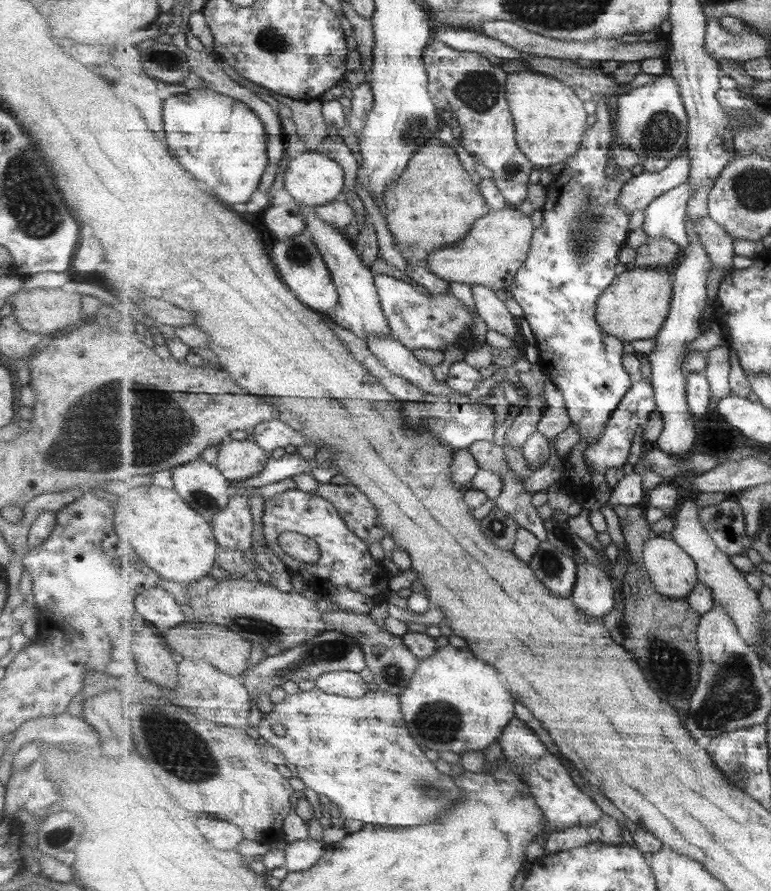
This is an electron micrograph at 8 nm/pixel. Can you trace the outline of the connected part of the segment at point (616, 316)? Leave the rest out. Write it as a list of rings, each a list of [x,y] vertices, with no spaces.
[[[637,266],[618,275],[598,300],[596,318],[599,326],[607,334],[630,343],[651,338],[655,340],[670,313],[674,293],[672,277],[669,269]]]

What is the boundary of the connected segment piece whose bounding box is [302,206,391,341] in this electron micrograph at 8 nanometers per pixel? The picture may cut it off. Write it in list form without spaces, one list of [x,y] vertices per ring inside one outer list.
[[[307,206],[302,210],[307,226],[312,234],[311,238],[319,247],[327,266],[330,267],[335,286],[338,289],[339,299],[334,312],[327,318],[337,322],[341,327],[351,331],[353,335],[367,341],[369,337],[391,337],[391,326],[380,303],[380,296],[375,284],[374,272],[371,272],[355,249],[354,240],[346,236],[346,231],[331,226],[321,220],[316,212]]]

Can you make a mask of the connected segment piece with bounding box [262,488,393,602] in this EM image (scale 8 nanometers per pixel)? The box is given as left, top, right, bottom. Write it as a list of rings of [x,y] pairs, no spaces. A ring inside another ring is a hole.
[[[291,488],[267,498],[262,524],[265,544],[280,556],[293,574],[301,576],[305,584],[320,596],[343,587],[362,592],[374,598],[376,602],[381,602],[389,596],[389,578],[393,575],[390,565],[373,558],[368,544],[347,526],[346,519],[342,517],[334,503],[314,494],[314,491],[303,492]],[[284,532],[299,532],[316,540],[321,553],[319,562],[303,562],[285,552],[278,539]]]

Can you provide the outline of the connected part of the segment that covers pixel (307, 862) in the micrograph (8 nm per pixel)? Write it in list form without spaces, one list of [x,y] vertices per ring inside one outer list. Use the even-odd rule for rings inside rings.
[[[299,840],[299,842],[288,843],[284,848],[287,855],[285,868],[289,872],[303,872],[310,870],[322,861],[328,846],[325,842],[317,840]]]

